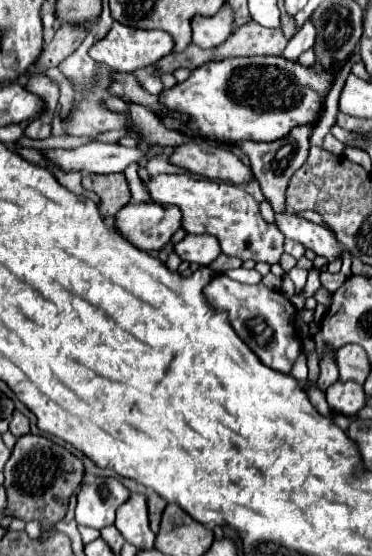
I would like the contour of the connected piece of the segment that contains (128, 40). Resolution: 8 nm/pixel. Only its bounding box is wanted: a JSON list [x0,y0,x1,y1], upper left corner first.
[89,21,173,73]

